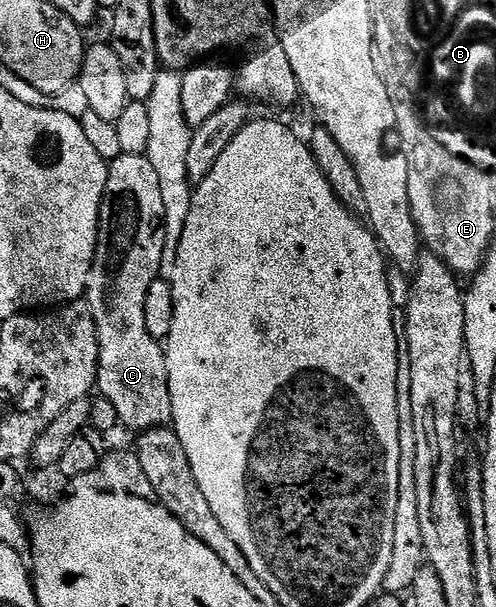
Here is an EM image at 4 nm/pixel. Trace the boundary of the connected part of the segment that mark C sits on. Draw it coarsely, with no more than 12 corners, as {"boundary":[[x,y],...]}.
{"boundary":[[146,155],[109,165],[85,303],[98,395],[123,428],[171,424],[147,329],[165,250]]}

